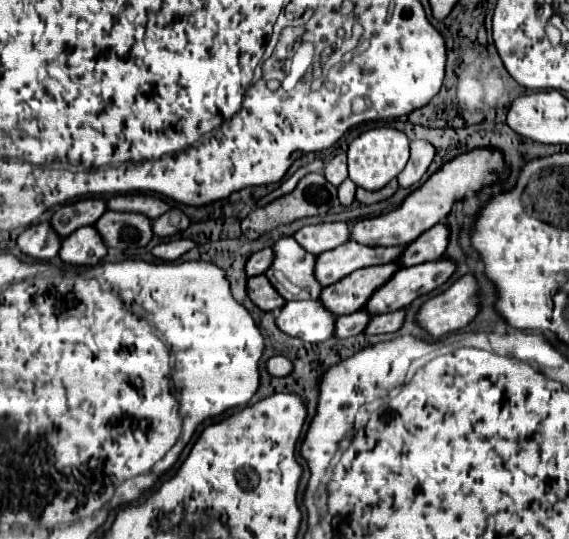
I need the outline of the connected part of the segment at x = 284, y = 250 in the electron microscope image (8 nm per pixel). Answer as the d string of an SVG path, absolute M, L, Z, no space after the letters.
M293 236L273 244L273 264L265 272L271 286L285 300L317 300L321 286L313 276L315 256L305 252Z

